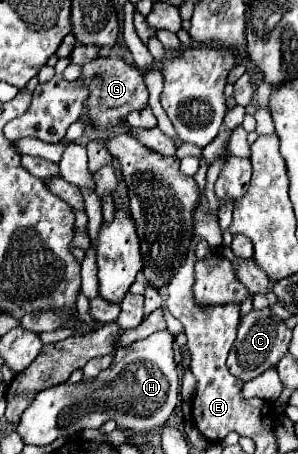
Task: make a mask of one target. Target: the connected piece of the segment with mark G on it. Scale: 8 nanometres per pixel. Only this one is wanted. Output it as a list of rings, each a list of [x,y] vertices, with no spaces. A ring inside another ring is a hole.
[[[99,57],[99,59],[95,59],[95,63],[83,65],[81,81],[87,83],[87,87],[91,91],[91,95],[87,99],[87,109],[99,131],[109,131],[127,113],[141,111],[147,107],[149,91],[143,83],[143,75],[133,65],[127,65],[119,57]]]

